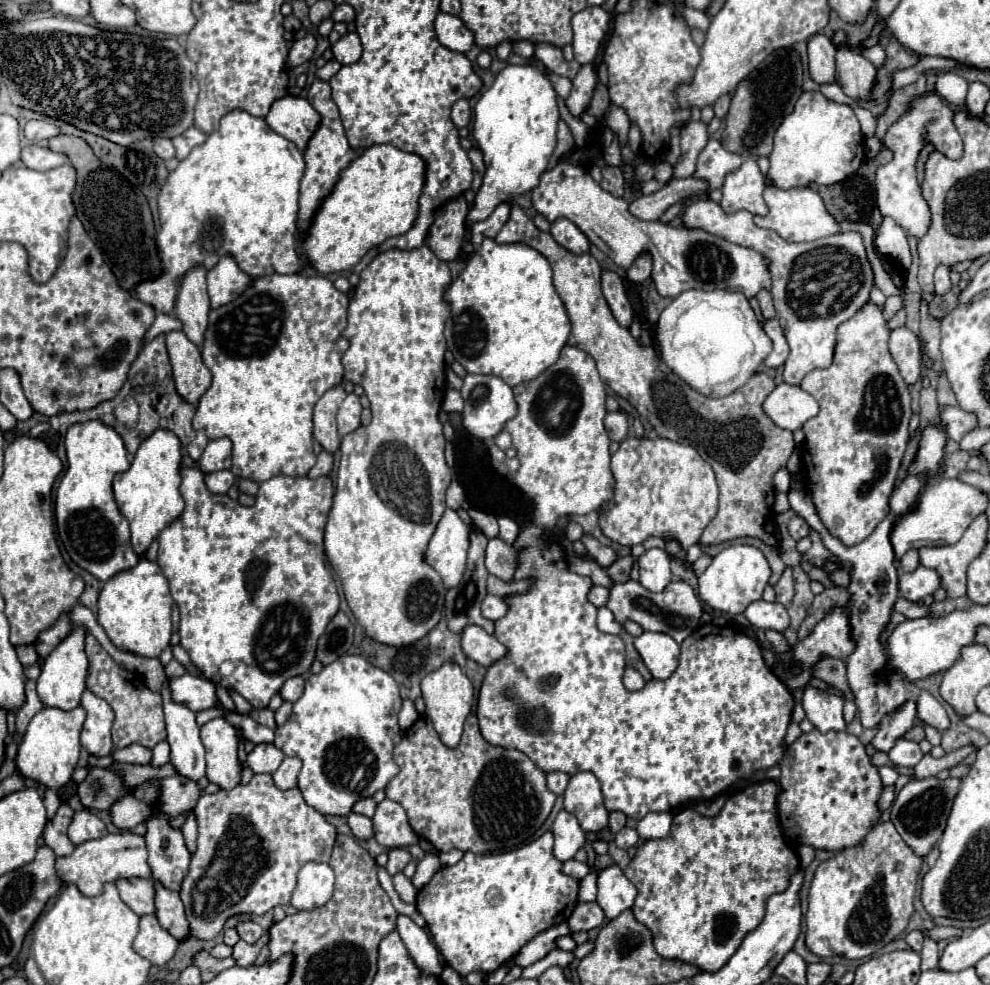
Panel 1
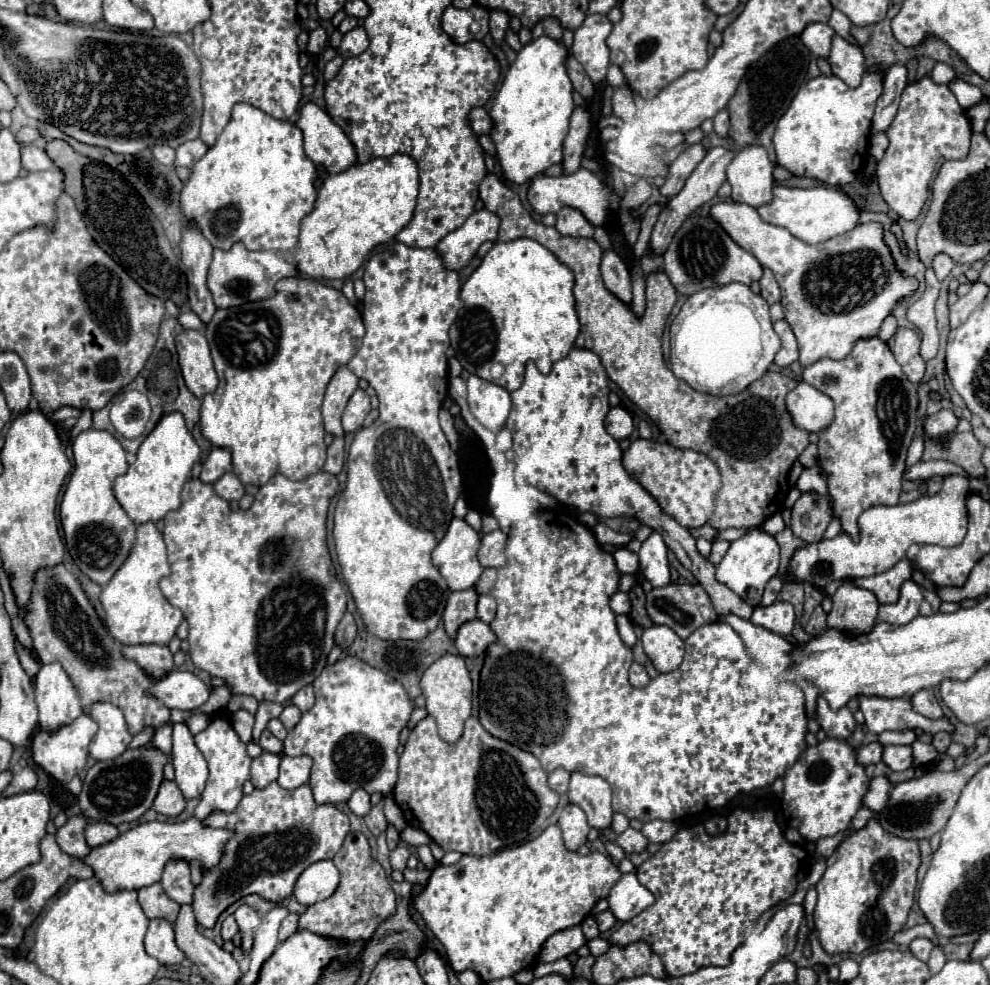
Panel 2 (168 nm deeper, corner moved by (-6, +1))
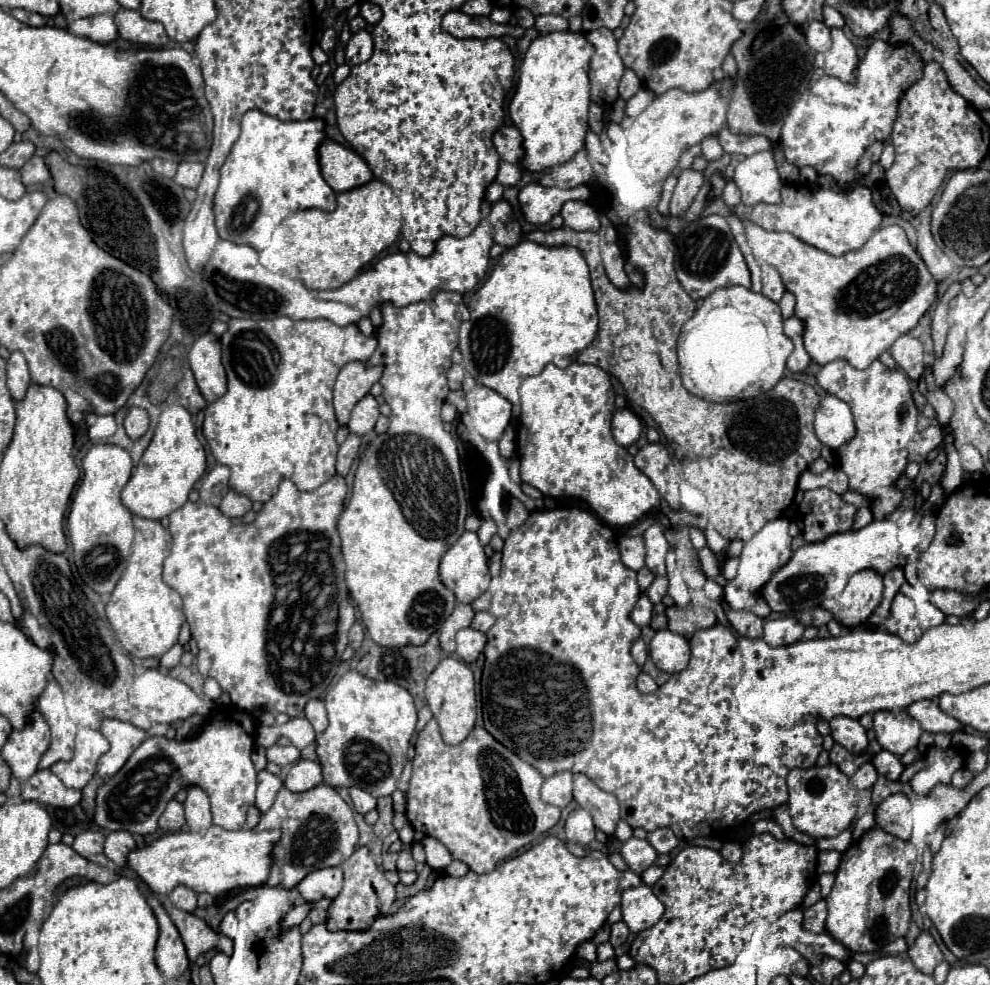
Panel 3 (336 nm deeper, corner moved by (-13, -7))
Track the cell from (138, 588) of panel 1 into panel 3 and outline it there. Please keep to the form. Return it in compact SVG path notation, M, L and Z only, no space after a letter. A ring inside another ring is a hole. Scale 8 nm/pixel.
M136 516L134 528L136 536L128 558L128 566L106 604L106 616L120 644L130 656L160 658L178 642L180 626L184 622L180 594L162 582L162 562L170 552L172 536L166 528L162 528L160 520Z

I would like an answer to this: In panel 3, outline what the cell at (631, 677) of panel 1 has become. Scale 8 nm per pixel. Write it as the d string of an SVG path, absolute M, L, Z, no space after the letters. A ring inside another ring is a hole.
M644 672L638 674L638 690L640 692L656 692L658 690L658 684Z

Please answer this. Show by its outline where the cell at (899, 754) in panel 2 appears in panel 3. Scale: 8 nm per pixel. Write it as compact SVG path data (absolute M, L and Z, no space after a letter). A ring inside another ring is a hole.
M888 750L878 752L878 754L874 756L872 764L876 766L878 774L880 774L880 776L886 776L888 780L900 780L900 774L902 774L902 770L904 770L904 764L900 762L900 758L894 756L894 754L888 752Z

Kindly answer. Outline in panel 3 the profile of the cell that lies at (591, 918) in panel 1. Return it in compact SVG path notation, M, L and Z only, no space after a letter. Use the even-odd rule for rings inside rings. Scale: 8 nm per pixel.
M620 920L620 922L616 922L616 924L612 924L610 944L612 944L612 946L620 946L622 942L626 942L628 934L630 934L630 930L628 930L628 926L626 926L622 920Z

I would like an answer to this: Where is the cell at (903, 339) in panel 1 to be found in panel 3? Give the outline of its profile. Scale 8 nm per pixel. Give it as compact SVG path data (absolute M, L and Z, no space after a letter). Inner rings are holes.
M902 334L894 344L892 344L892 356L900 364L900 368L910 376L910 380L920 380L924 372L924 348L922 342Z

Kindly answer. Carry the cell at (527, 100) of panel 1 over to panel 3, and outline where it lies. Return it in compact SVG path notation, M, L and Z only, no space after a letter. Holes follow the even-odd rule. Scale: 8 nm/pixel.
M550 32L538 36L528 48L518 70L516 94L508 106L510 118L524 138L524 166L532 170L552 168L568 162L578 150L584 148L584 136L588 132L588 104L590 104L590 58L594 46L586 40L584 32Z

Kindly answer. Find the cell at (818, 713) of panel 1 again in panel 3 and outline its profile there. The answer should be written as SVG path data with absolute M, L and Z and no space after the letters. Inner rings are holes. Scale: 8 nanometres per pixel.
M836 716L834 720L830 720L830 728L832 728L832 738L852 754L860 754L868 746L866 730L854 718Z

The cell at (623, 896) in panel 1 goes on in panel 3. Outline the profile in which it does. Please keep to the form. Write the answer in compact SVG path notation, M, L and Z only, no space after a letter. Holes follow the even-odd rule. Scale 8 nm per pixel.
M640 884L636 888L628 888L622 894L622 920L628 924L632 932L640 932L656 924L664 914L664 904L656 898L650 886Z

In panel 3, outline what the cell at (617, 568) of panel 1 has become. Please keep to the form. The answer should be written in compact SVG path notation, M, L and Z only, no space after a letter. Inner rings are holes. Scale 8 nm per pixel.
M662 602L654 606L654 616L652 616L652 622L650 622L650 626L652 626L654 630L660 630L660 628L666 628L666 626L668 626L668 620L666 620L664 610L666 610L666 606L664 606Z

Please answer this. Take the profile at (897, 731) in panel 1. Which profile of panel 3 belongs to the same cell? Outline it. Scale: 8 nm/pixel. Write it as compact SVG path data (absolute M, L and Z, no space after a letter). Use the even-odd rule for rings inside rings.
M866 762L866 764L862 764L856 770L854 776L850 776L850 782L852 782L854 788L862 790L862 788L872 788L874 782L876 782L876 778L878 778L878 772L876 772L874 764L872 762Z

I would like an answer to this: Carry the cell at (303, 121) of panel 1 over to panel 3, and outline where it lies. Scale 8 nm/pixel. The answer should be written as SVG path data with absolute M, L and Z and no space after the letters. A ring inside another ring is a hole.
M332 140L320 146L320 170L334 192L346 192L374 178L370 166L354 150Z

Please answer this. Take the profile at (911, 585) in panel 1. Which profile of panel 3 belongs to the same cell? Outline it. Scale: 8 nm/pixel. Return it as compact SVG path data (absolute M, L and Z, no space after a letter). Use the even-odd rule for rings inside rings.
M898 592L892 602L890 616L884 622L884 628L890 630L892 634L900 636L904 642L914 644L922 636L922 628L920 628L918 620L914 618L914 612L916 612L914 602L908 596Z

